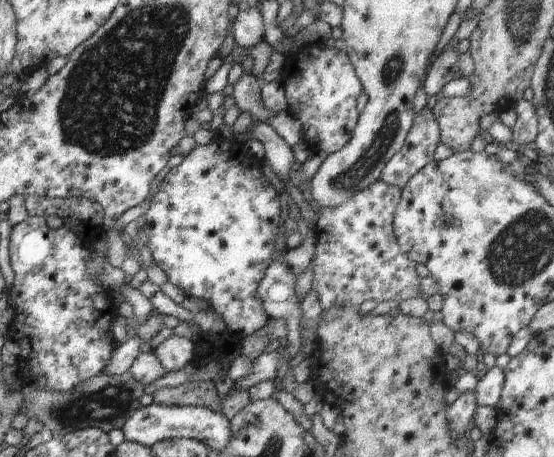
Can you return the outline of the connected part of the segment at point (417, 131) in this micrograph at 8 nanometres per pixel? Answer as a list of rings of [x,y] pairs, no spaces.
[[[425,106],[415,114],[404,146],[386,163],[380,180],[403,189],[408,180],[433,161],[434,150],[441,143],[440,128],[432,110]]]

